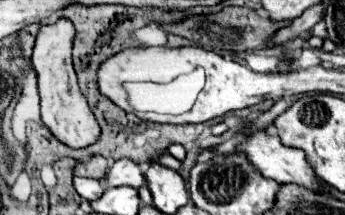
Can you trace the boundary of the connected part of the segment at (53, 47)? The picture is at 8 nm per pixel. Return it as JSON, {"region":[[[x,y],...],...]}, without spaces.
{"region":[[[58,18],[52,24],[42,24],[36,36],[32,64],[38,72],[38,90],[42,106],[42,122],[70,148],[82,148],[96,142],[100,126],[90,112],[86,98],[82,96],[72,66],[72,46],[74,46],[74,24],[68,18]]]}

